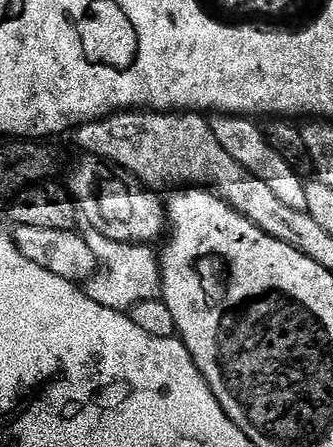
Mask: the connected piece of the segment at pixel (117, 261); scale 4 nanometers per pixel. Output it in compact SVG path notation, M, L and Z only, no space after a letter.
M91 227L86 231L83 232L83 239L99 263L99 270L84 285L85 293L92 301L126 313L136 304L161 294L161 264L153 248L145 244L118 242Z

